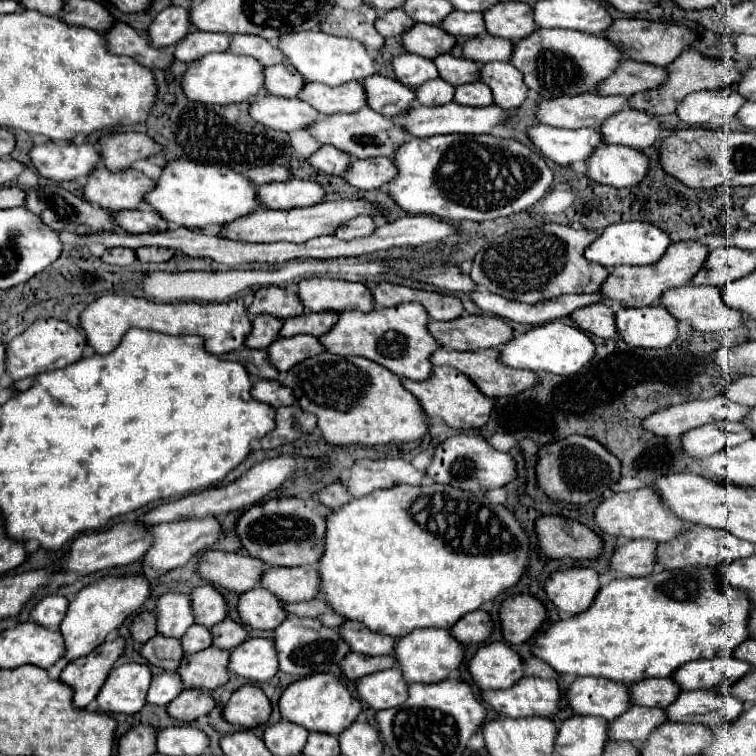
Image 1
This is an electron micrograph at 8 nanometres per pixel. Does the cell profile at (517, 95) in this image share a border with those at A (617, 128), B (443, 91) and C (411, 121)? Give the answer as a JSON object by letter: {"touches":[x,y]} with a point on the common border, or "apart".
{"A":"apart","B":"apart","C":{"touches":[501,106]}}

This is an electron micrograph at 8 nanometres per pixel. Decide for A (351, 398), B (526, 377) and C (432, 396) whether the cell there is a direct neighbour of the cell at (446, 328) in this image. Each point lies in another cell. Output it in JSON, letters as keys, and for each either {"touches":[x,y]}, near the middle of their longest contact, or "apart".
{"A":"apart","B":{"touches":[468,350]},"C":"apart"}

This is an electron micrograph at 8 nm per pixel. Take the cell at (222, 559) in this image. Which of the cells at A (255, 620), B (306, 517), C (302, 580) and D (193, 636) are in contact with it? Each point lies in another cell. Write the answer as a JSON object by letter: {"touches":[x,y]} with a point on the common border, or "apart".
{"A":{"touches":[249,589]},"B":{"touches":[259,558]},"C":{"touches":[262,575]},"D":"apart"}

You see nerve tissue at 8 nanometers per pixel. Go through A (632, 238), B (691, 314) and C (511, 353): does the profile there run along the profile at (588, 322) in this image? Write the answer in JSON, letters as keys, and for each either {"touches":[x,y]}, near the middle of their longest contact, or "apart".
{"A":"apart","B":"apart","C":{"touches":[581,330]}}

